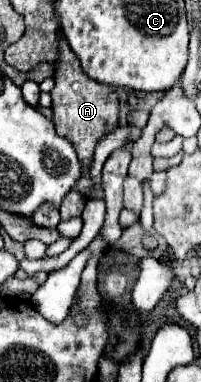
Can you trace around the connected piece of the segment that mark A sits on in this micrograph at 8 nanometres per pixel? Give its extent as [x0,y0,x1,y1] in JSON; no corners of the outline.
[50,30,118,190]

